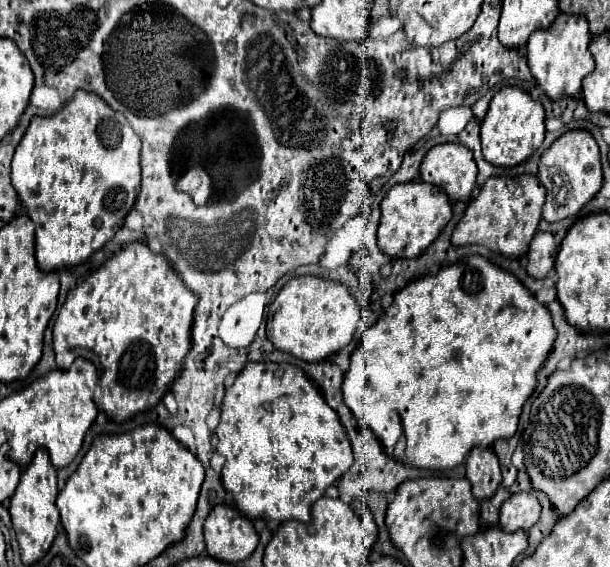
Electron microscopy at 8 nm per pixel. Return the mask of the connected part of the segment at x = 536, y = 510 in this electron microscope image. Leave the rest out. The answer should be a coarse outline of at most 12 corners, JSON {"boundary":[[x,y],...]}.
{"boundary":[[513,493],[499,513],[505,531],[529,531],[541,505],[531,493]]}

